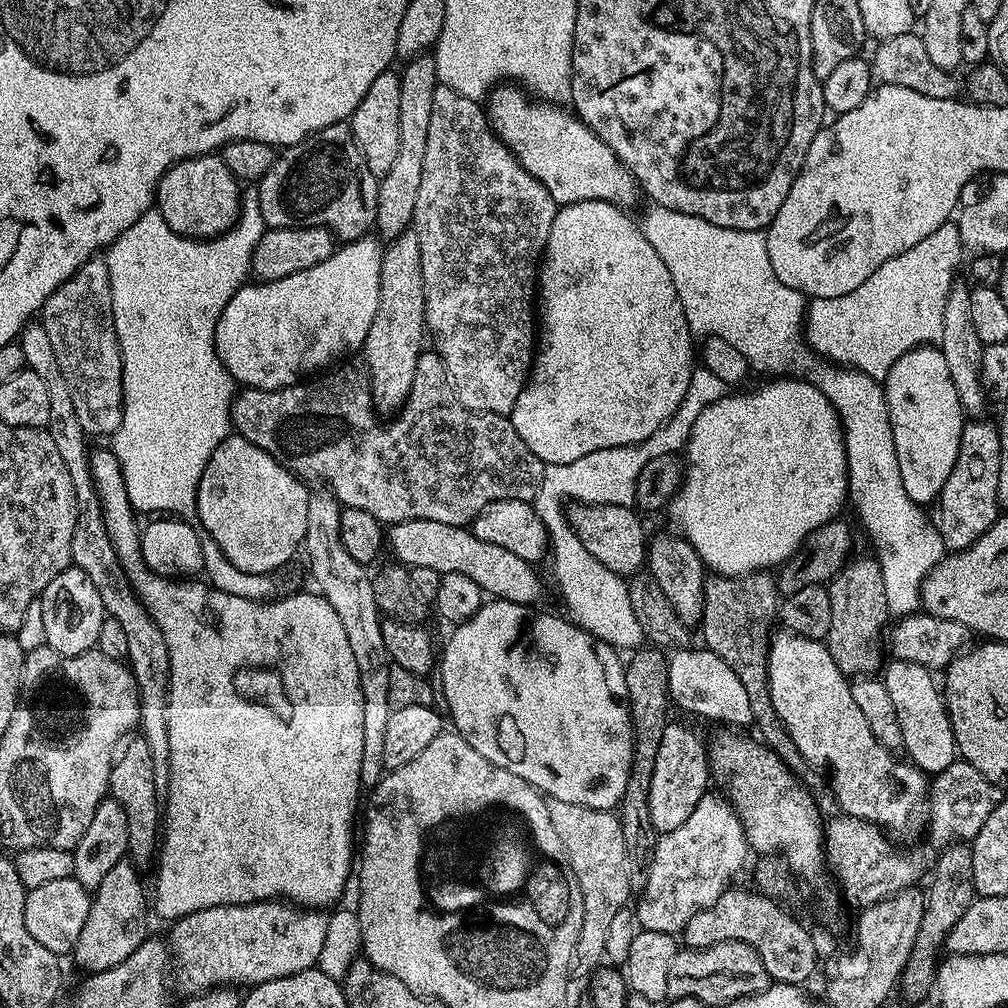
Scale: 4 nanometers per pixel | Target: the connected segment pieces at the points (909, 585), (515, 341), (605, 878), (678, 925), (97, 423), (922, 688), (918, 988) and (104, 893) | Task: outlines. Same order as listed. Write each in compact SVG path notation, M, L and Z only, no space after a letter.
M649 203L644 212L642 227L646 242L654 246L658 258L666 262L670 278L674 278L674 290L682 302L686 322L693 337L707 338L717 336L731 342L749 362L753 369L768 374L802 374L803 379L816 385L840 415L844 427L844 445L848 455L848 494L850 504L856 507L872 544L882 570L883 585L886 586L886 606L893 617L911 616L922 608L920 587L934 570L939 560L943 560L946 549L935 523L924 521L923 507L918 506L906 494L902 476L898 468L898 455L895 454L894 435L891 434L891 420L887 408L887 398L881 381L870 378L852 368L833 366L829 361L817 359L802 339L802 325L806 319L806 297L798 290L790 290L778 282L774 266L770 266L768 238L764 232L730 230L714 226L697 216L670 210L661 204Z
M438 86L434 90L434 106L430 110L430 134L426 137L428 157L422 162L422 187L418 189L418 202L414 206L411 227L418 238L418 250L422 250L422 278L424 279L424 323L434 343L435 351L440 353L440 361L448 371L448 378L456 392L458 402L472 412L489 412L499 416L511 417L514 402L524 388L534 355L534 341L538 336L538 324L534 319L534 301L538 296L538 269L542 264L544 250L550 238L550 226L558 205L552 201L546 186L538 182L517 161L512 152L496 137L486 112L475 100L466 98L449 88Z
M548 800L547 806L550 822L554 825L554 834L558 834L558 842L562 842L573 881L580 891L584 911L582 928L574 946L574 954L570 958L568 974L572 978L588 978L601 967L605 959L606 934L609 933L610 922L614 914L629 903L628 892L633 891L626 870L626 846L622 842L620 817L612 810L590 810L572 802Z
M712 795L702 797L678 830L657 839L648 862L646 886L639 889L640 901L634 904L635 923L643 931L683 933L697 910L718 902L724 889L733 883L732 875L750 856L740 816L723 795Z
M93 258L86 261L70 279L62 282L62 286L58 286L44 304L42 323L46 334L50 334L50 346L54 346L54 358L58 358L59 379L64 380L66 386L70 386L70 398L77 422L89 437L111 437L118 430L118 426L122 426L124 359L120 353L120 343L114 326L112 287L107 259Z
M889 659L882 668L882 679L894 702L894 714L898 714L898 726L902 726L903 751L907 759L926 774L946 770L958 758L954 730L950 726L948 707L933 673L918 662Z
M957 842L948 848L939 849L937 856L940 857L932 868L932 877L929 878L928 888L924 892L922 926L918 926L918 938L914 938L910 958L900 975L898 992L908 1000L924 1000L930 996L936 982L938 957L942 952L944 937L948 935L954 922L958 922L958 918L966 914L972 901L977 899L974 874L970 866L971 847L967 843Z
M122 859L118 866L110 866L106 878L102 878L102 883L91 893L90 914L86 914L74 949L74 957L85 968L85 973L101 972L126 962L149 935L150 900L144 897L144 884L136 872L139 872L137 865L131 859Z

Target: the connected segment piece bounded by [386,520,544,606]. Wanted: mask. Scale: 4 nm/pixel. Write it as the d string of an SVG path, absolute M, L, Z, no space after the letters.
M403 520L387 529L386 548L396 555L393 557L399 563L408 568L426 566L430 570L438 570L441 576L466 574L470 582L478 582L481 592L497 600L536 606L544 592L544 584L529 561L518 558L518 554L502 546L482 542L464 526L429 520Z

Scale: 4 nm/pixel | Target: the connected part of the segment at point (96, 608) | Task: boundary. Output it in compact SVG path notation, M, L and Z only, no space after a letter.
M74 566L62 570L62 574L58 574L50 586L46 586L39 600L42 604L43 625L46 626L47 647L58 650L58 654L63 656L77 656L96 648L106 613L98 590L94 590L94 582L90 582L82 570Z

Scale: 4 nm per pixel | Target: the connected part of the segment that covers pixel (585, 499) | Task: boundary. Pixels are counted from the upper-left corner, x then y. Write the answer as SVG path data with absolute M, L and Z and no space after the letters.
M702 366L693 367L686 398L682 398L676 413L658 430L654 430L650 438L637 444L594 450L594 454L585 454L574 462L550 464L545 467L534 507L540 521L548 528L552 576L556 579L556 588L560 591L565 606L568 607L567 615L572 623L590 633L597 641L605 640L616 648L635 650L641 647L646 639L634 616L633 607L630 606L625 577L615 576L613 572L606 570L606 566L602 566L602 562L598 562L594 554L590 554L590 550L582 546L578 534L574 534L574 530L568 525L564 500L577 504L613 504L623 508L635 505L636 488L642 468L659 455L679 453L687 445L690 430L694 422L698 422L698 414L702 414L708 404L718 402L723 396L729 395L729 392L730 386L722 382L722 378L710 374L710 370Z

